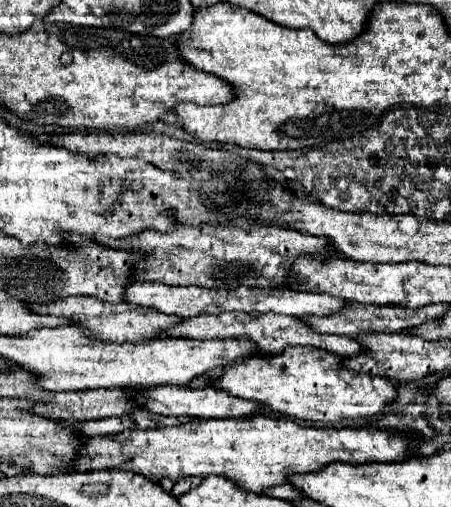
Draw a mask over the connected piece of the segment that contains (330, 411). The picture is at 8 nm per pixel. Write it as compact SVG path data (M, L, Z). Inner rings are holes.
M301 346L285 348L285 352L277 356L269 354L269 360L257 360L257 356L253 356L253 360L241 360L241 364L233 364L233 368L227 368L219 378L215 378L211 386L231 396L259 402L265 408L283 416L299 420L321 420L321 422L339 422L345 418L371 418L397 396L397 388L391 380L383 376L361 376L359 372L343 368L339 356L331 352L321 352L319 348L301 348Z

